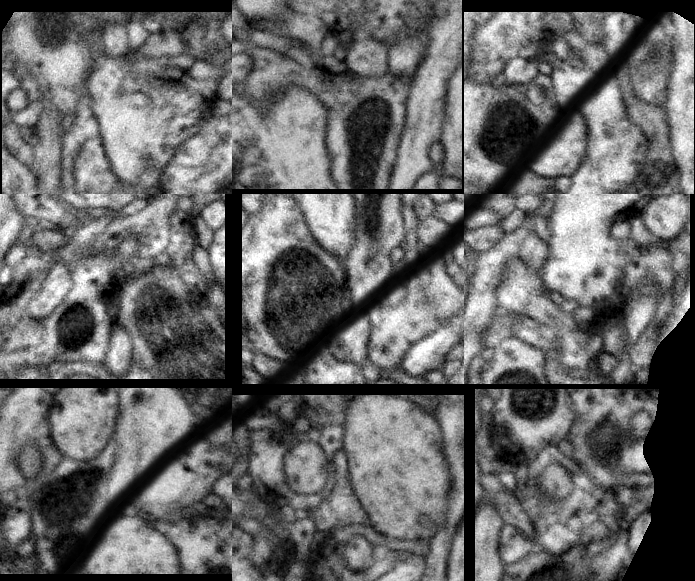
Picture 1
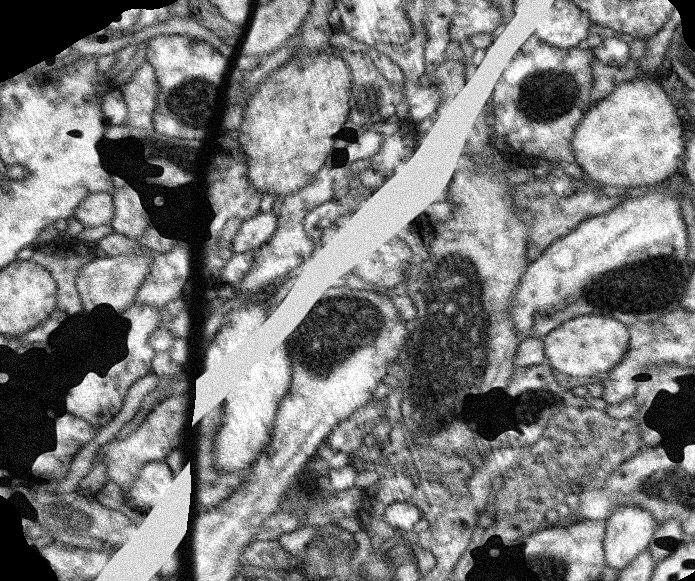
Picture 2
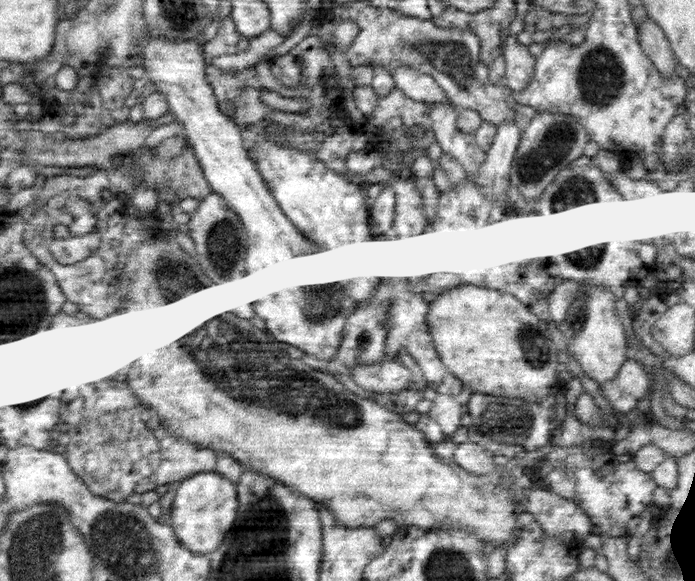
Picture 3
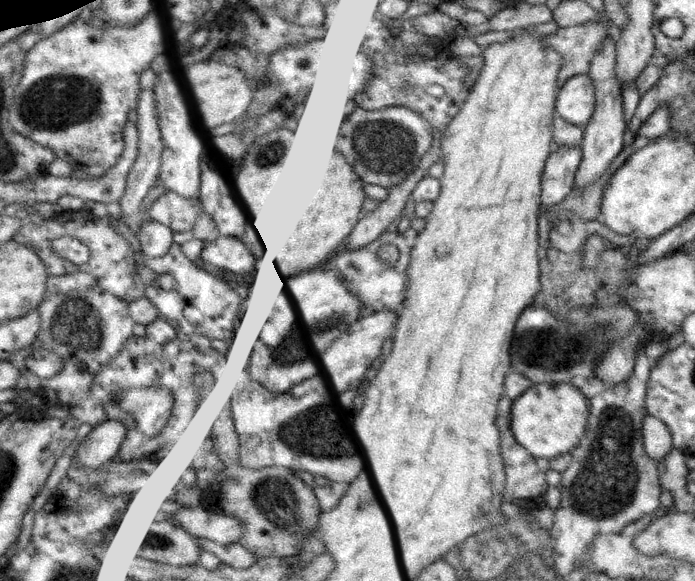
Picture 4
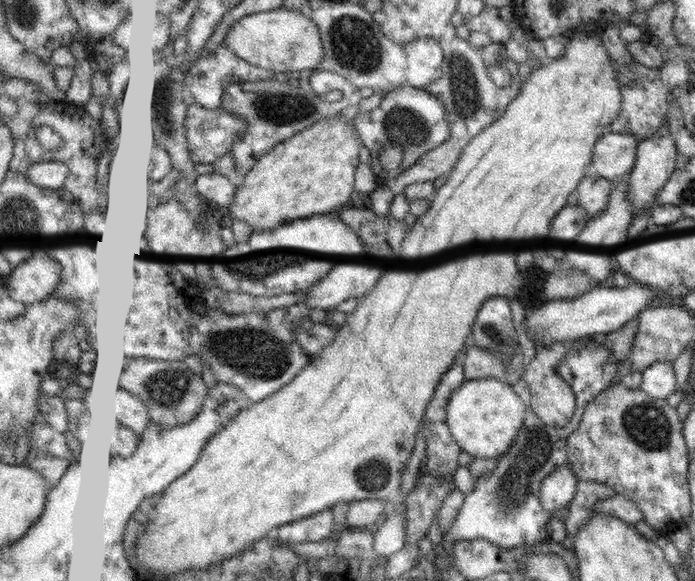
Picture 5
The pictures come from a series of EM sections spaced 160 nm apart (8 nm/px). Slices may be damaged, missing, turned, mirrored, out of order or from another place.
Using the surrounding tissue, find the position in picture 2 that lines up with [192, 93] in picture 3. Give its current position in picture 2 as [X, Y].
[231, 518]

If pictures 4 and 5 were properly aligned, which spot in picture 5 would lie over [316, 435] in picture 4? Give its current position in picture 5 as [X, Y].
[233, 354]

